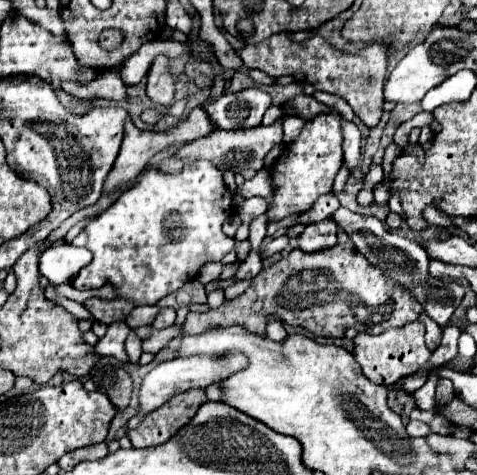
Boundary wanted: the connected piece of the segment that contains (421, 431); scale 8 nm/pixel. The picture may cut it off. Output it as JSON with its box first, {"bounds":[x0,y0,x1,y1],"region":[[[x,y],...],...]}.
{"bounds":[406,421,432,437],"region":[[[410,421],[410,423],[406,425],[406,429],[410,431],[412,437],[424,437],[424,435],[430,435],[430,433],[432,433],[430,427],[428,427],[424,421]]]}

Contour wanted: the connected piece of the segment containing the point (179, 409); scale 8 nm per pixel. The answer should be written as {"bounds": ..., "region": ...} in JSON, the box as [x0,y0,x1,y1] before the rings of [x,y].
{"bounds":[128,389,208,449],"region":[[[190,389],[180,395],[174,395],[170,403],[146,415],[138,429],[128,431],[132,447],[144,449],[166,443],[178,433],[178,429],[184,427],[184,423],[188,423],[188,419],[192,419],[192,415],[196,415],[198,407],[204,401],[208,401],[208,397],[202,389]]]}

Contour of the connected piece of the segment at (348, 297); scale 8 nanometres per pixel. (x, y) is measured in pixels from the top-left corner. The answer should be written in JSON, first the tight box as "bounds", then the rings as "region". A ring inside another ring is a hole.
{"bounds":[184,241,422,339],"region":[[[346,241],[320,253],[294,249],[288,257],[260,271],[252,279],[252,285],[234,301],[206,313],[188,313],[184,333],[204,333],[210,327],[240,325],[248,327],[254,335],[264,335],[268,321],[278,319],[292,327],[302,327],[316,337],[336,339],[344,337],[344,331],[350,327],[360,333],[380,335],[390,327],[404,327],[406,323],[418,321],[422,313],[422,305],[410,291],[402,291],[398,283],[390,283],[378,267],[370,265],[354,243]]]}

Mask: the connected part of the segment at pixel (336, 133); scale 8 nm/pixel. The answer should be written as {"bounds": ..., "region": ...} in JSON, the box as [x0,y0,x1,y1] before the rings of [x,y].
{"bounds":[266,111,344,221],"region":[[[336,111],[328,115],[316,115],[304,125],[300,137],[294,143],[290,143],[288,149],[278,157],[278,161],[272,167],[274,201],[272,207],[268,207],[266,211],[270,221],[280,221],[288,215],[308,211],[320,195],[332,191],[334,177],[344,161],[340,119],[342,117]]]}

